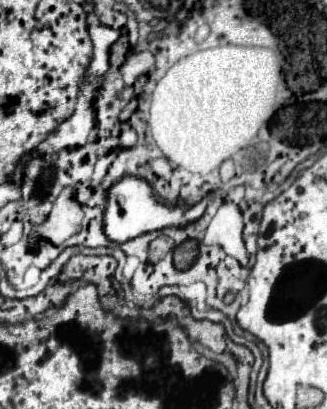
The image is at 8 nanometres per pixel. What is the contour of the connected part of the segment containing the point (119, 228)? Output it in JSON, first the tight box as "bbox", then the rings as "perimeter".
{"bbox":[104,176,216,244],"perimeter":[[[122,176],[106,190],[106,208],[104,208],[104,234],[108,240],[122,244],[128,242],[140,234],[156,232],[162,228],[186,228],[190,222],[196,222],[202,218],[208,202],[216,196],[216,192],[208,192],[200,202],[186,206],[186,204],[168,204],[160,200],[154,192],[154,188],[140,176]]]}

